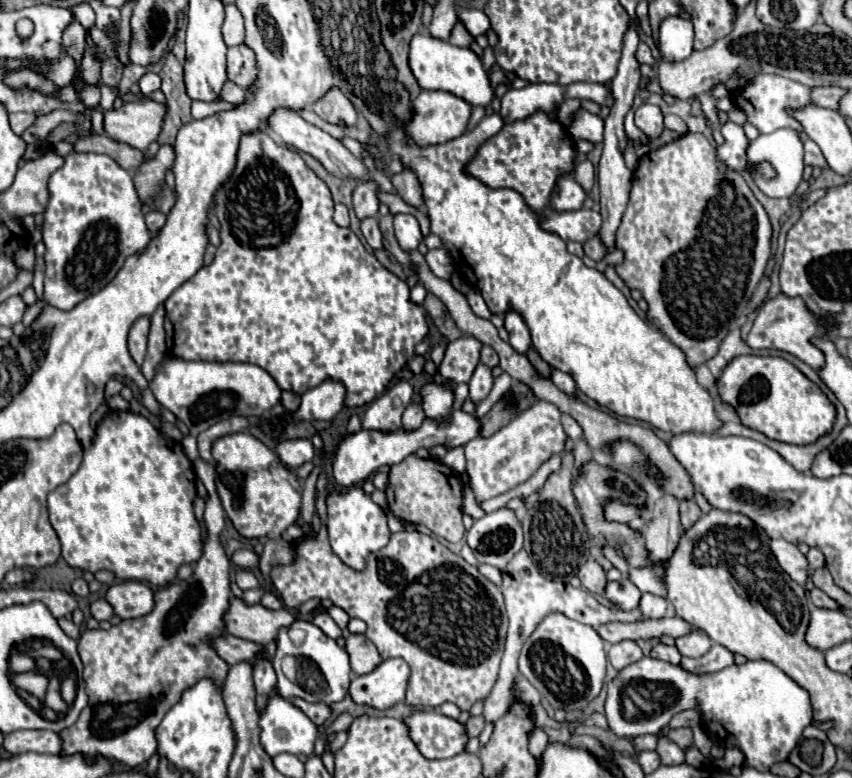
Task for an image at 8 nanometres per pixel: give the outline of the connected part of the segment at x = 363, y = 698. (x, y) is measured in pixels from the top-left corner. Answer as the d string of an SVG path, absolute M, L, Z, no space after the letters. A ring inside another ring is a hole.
M386 659L374 671L352 677L350 697L356 705L386 711L404 701L408 675L410 669L404 659Z

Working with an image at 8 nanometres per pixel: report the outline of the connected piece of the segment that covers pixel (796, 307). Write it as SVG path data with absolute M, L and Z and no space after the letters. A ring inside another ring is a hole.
M780 293L776 299L770 299L760 309L760 313L746 337L746 345L752 349L780 349L780 351L796 355L800 361L808 363L812 369L820 369L820 365L824 365L824 355L820 353L820 349L816 349L810 343L810 337L814 337L814 335L824 335L820 319L814 317L812 313L808 313L808 309L804 307L804 301L800 301L800 297L784 297Z

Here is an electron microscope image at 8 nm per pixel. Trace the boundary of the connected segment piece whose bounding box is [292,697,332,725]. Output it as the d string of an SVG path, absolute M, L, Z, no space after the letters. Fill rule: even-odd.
M294 697L292 703L294 703L296 707L300 707L300 709L310 717L310 721L316 723L316 725L326 723L326 719L332 715L332 707L326 705L326 703L308 703L308 701L298 699L298 697Z

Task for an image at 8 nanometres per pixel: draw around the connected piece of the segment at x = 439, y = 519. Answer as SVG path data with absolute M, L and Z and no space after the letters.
M416 453L408 455L402 463L390 467L386 497L390 511L398 519L414 525L426 525L434 535L444 537L450 543L458 543L464 537L462 483L460 477L444 463L418 457Z

